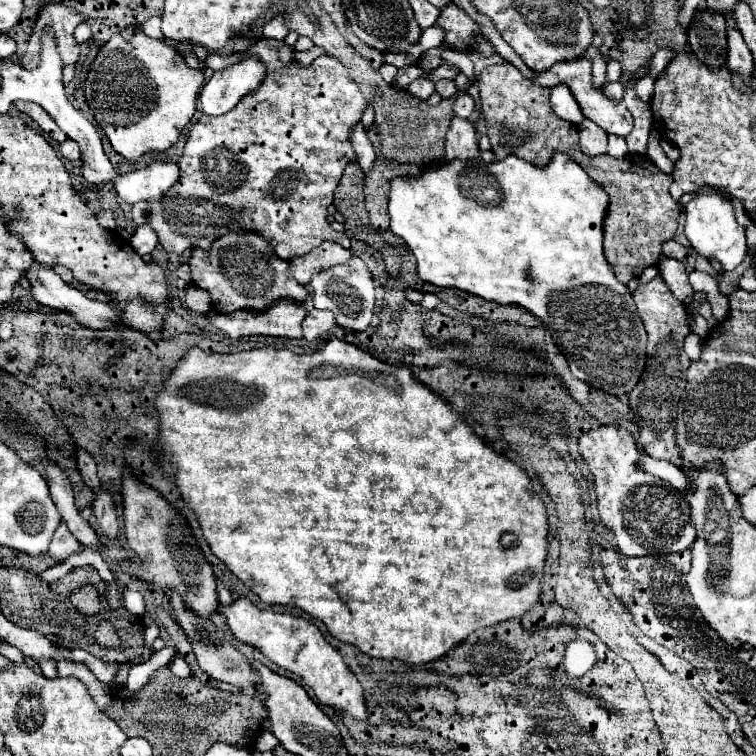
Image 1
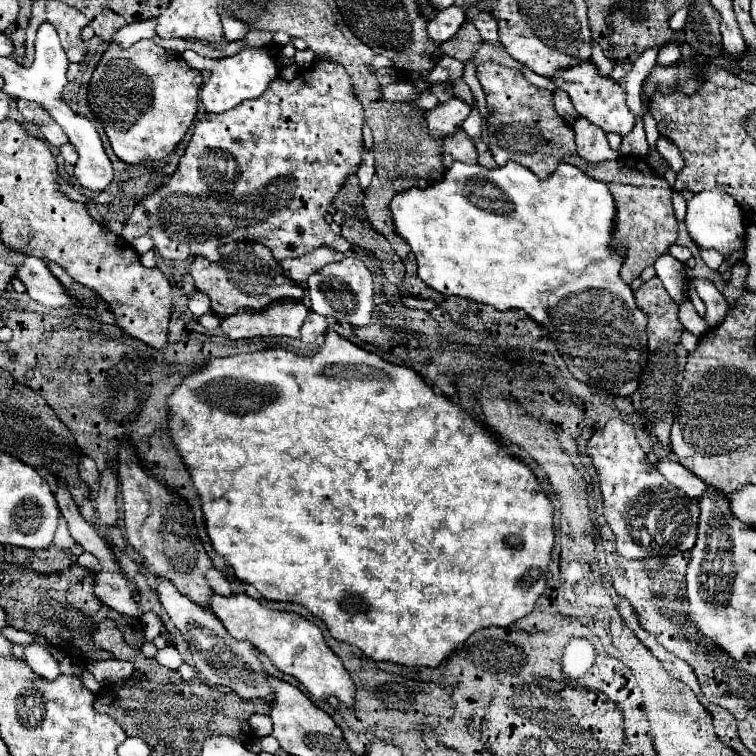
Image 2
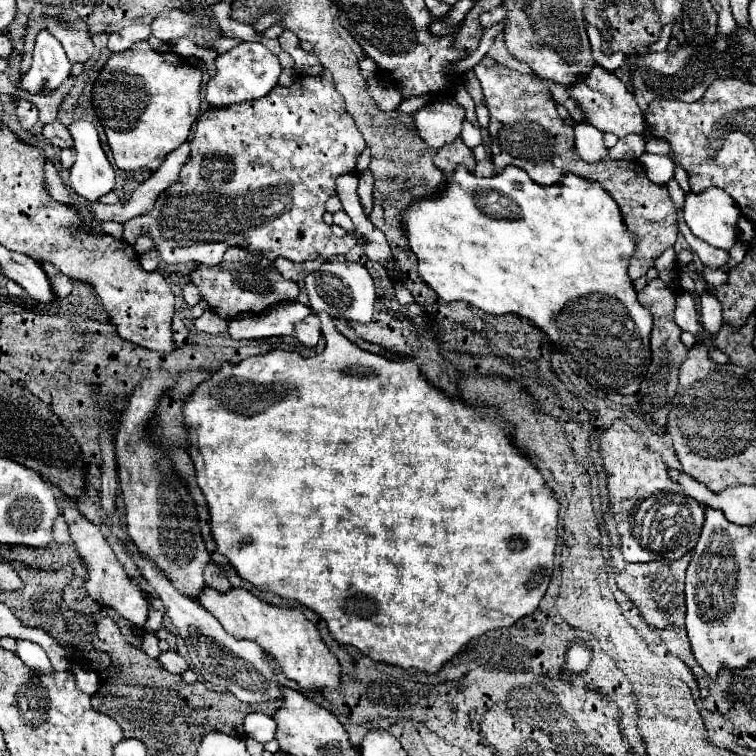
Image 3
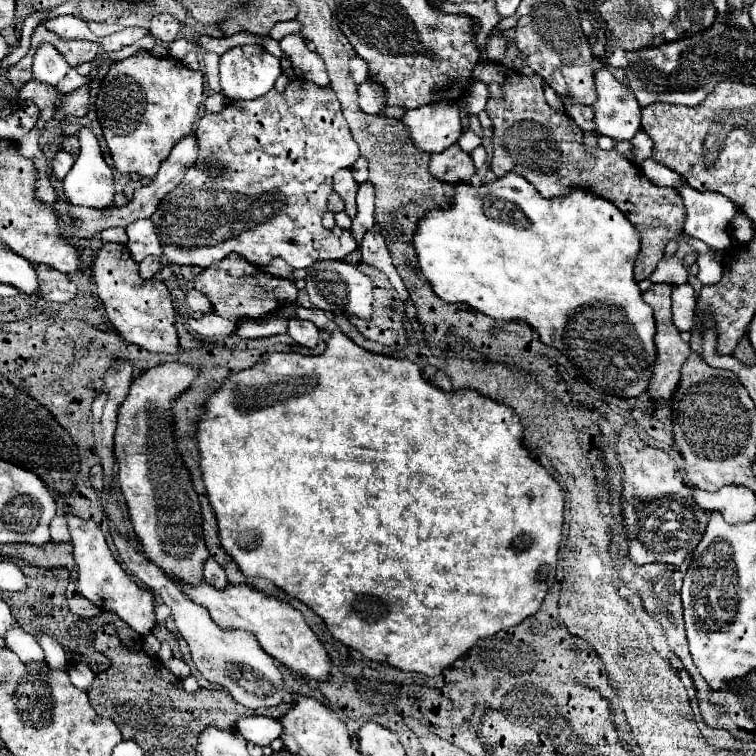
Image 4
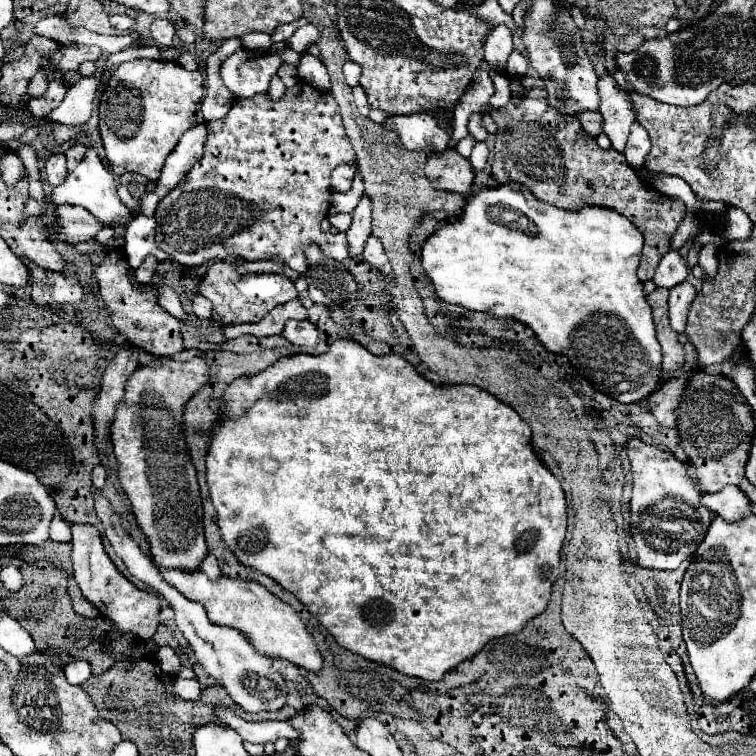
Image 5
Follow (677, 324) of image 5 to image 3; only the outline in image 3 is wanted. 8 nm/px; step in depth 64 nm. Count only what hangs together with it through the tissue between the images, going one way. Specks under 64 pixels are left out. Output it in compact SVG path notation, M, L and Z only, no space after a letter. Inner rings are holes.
M680 290L680 292L676 294L674 320L676 320L676 324L678 324L682 330L686 330L686 332L690 332L690 334L694 334L694 336L704 330L702 324L698 322L698 312L696 312L694 300L692 300L690 292L686 292L686 290Z

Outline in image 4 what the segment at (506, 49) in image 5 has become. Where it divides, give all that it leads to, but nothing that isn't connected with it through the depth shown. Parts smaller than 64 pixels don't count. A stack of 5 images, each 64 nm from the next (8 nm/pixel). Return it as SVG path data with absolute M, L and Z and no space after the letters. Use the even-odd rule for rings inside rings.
M494 32L494 34L490 36L488 44L486 44L486 58L488 58L490 62L498 62L498 60L502 58L504 50L506 50L506 44L508 44L508 40L504 38L504 34L502 34L502 32Z

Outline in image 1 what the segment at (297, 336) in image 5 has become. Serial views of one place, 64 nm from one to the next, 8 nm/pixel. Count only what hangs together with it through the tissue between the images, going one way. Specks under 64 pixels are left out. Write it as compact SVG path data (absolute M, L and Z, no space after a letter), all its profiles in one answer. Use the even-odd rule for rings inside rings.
M312 310L306 314L302 322L304 338L306 340L316 340L316 338L326 338L334 326L334 314L330 310Z

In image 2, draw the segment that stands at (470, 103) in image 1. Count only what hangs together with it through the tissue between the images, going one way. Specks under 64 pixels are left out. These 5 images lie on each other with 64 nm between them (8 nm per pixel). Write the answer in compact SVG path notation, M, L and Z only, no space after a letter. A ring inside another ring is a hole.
M450 98L448 102L438 104L436 108L428 110L426 120L430 126L430 134L434 136L448 136L452 134L470 114L470 104L460 98Z

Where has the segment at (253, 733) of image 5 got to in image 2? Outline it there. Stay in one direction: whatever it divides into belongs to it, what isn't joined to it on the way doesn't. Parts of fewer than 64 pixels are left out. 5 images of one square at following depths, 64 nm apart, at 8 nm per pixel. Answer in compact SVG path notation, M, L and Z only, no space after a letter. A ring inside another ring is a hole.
M254 714L250 716L250 726L254 730L256 736L266 736L272 732L272 722L270 716L262 716L262 714Z

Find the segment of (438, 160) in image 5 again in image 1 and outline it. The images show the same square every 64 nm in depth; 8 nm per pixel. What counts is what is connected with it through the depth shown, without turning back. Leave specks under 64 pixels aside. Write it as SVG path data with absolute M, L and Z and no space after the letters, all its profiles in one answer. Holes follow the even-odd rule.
M454 116L450 120L444 150L446 150L444 152L446 160L454 160L454 158L470 160L470 158L480 156L478 136L476 136L476 130L474 130L470 120L464 120L464 118L458 118L458 116Z

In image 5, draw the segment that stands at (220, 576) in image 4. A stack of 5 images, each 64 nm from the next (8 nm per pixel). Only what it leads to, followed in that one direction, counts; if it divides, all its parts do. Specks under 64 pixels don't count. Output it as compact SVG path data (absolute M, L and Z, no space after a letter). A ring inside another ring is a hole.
M212 552L202 560L202 572L204 572L210 580L218 580L218 578L220 578L222 570L220 570L220 566L218 566L218 562L216 562L216 558L214 558Z

